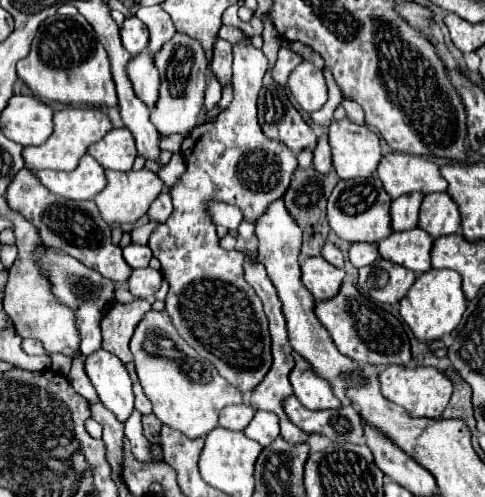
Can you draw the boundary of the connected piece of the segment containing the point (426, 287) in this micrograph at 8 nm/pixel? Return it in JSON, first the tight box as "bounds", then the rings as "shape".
{"bounds":[399,269,467,343],"shape":[[[429,269],[427,273],[417,277],[417,281],[411,285],[409,293],[401,299],[399,305],[401,305],[399,315],[411,327],[413,335],[423,343],[431,343],[431,341],[441,339],[443,335],[451,333],[459,325],[459,321],[467,309],[467,299],[461,291],[461,277],[455,271]]]}

